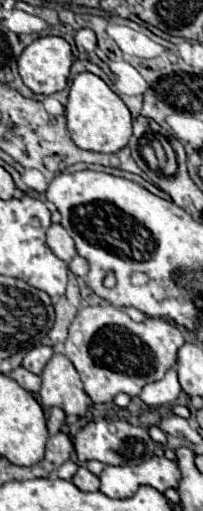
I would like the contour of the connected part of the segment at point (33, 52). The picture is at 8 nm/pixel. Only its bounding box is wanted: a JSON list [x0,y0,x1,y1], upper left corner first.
[18,35,74,95]

